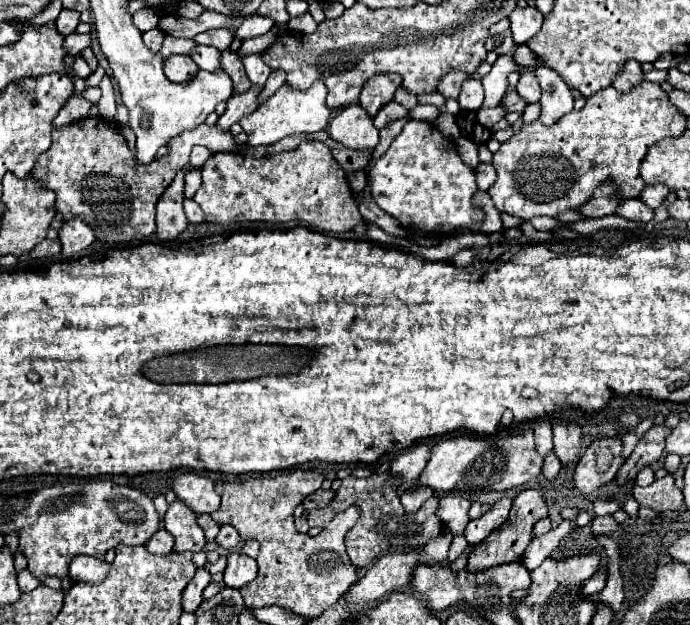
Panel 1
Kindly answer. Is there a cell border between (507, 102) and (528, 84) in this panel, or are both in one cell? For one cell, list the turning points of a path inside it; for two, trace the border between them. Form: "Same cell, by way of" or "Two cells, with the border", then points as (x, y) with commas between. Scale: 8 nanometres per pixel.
Two cells, with the border (514, 90), (520, 95), (520, 98), (522, 98), (522, 100), (524, 100), (524, 102), (527, 105)

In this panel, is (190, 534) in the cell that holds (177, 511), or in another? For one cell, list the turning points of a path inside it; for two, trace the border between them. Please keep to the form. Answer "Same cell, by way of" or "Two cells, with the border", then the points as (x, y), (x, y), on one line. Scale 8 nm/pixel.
Same cell, by way of (179, 527)

